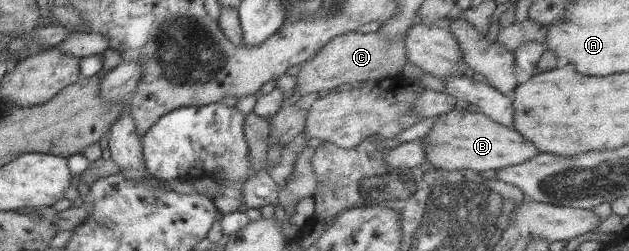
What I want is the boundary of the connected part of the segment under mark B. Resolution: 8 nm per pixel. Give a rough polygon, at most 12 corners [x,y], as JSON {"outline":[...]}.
{"outline":[[450,109],[422,137],[425,162],[483,172],[535,157],[516,130]]}

